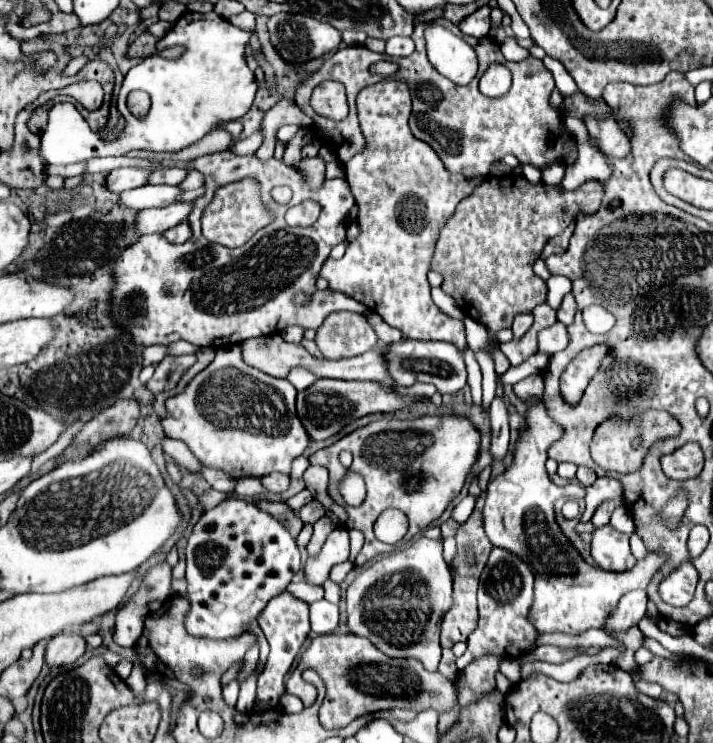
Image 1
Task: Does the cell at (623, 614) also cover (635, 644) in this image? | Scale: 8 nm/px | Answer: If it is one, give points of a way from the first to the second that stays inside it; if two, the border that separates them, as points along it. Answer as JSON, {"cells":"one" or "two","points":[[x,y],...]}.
{"cells":"two","points":[[610,634],[614,631],[627,631],[629,628],[637,626]]}

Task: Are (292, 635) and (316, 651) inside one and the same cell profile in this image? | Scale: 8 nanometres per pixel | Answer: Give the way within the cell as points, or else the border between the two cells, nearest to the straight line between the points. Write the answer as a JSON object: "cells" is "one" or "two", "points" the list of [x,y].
{"cells":"two","points":[[286,679],[293,666],[295,666],[297,658],[301,655],[305,644],[307,644],[312,636]]}

